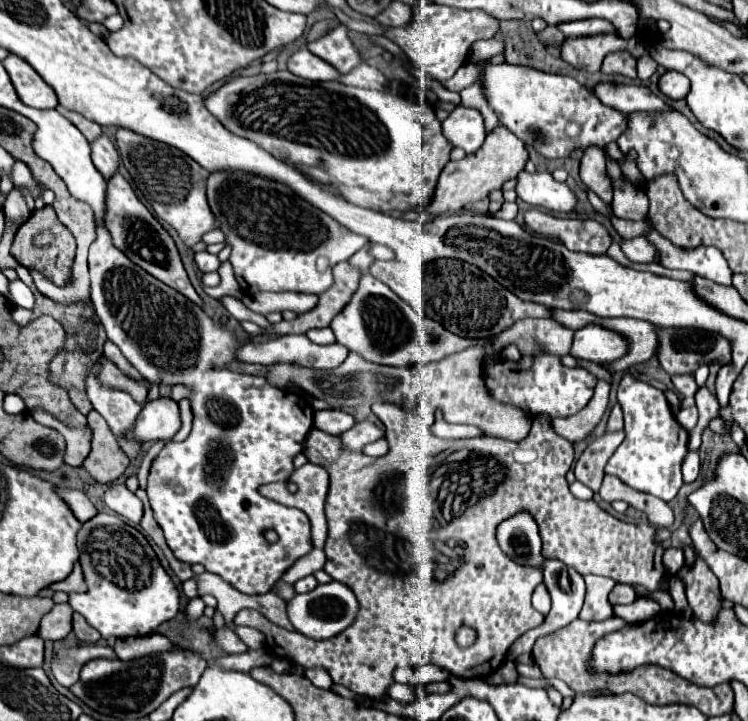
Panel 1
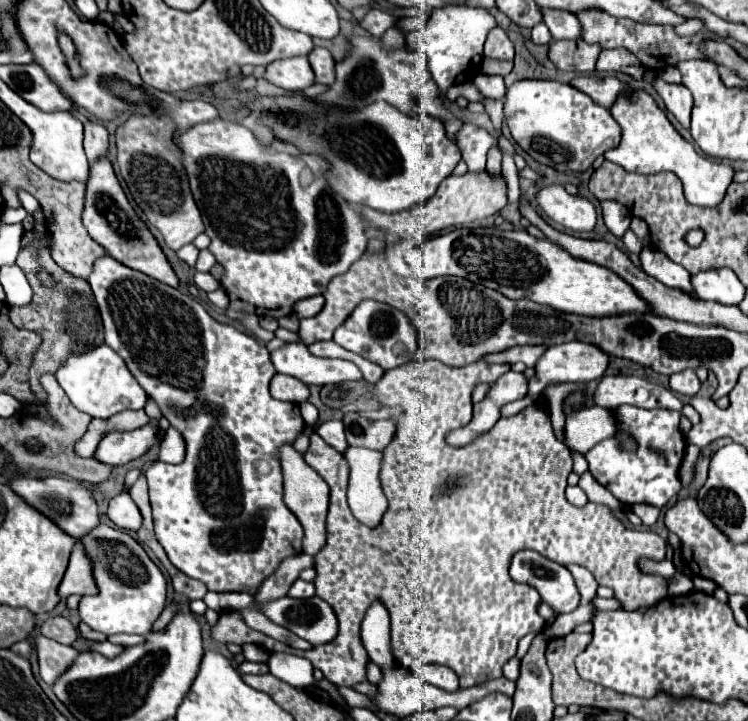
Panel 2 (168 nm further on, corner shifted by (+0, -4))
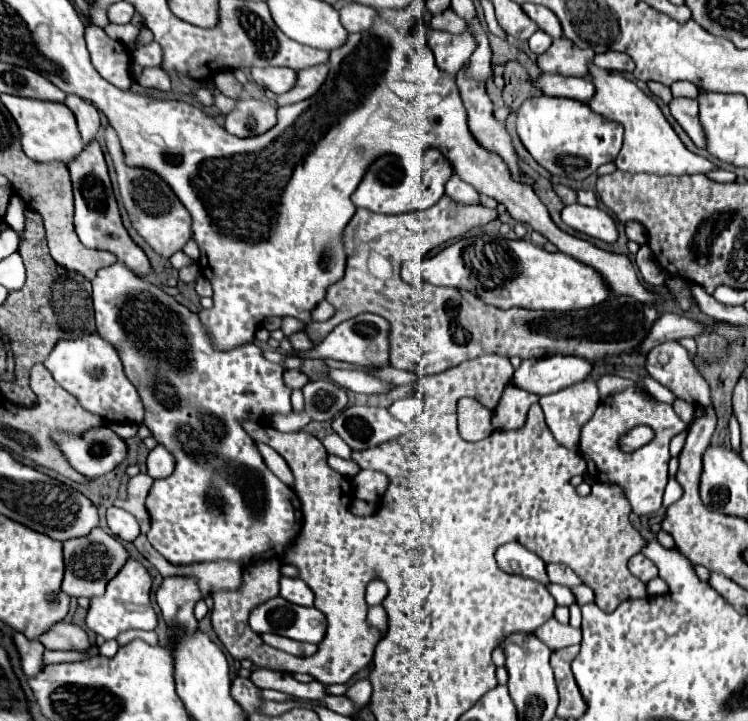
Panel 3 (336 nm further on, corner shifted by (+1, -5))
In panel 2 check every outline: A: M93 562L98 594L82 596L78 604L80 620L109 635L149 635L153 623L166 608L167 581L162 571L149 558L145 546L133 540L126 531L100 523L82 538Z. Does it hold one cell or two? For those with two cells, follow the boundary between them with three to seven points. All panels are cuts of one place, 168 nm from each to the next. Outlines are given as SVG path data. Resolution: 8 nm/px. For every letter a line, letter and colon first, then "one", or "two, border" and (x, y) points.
A: one

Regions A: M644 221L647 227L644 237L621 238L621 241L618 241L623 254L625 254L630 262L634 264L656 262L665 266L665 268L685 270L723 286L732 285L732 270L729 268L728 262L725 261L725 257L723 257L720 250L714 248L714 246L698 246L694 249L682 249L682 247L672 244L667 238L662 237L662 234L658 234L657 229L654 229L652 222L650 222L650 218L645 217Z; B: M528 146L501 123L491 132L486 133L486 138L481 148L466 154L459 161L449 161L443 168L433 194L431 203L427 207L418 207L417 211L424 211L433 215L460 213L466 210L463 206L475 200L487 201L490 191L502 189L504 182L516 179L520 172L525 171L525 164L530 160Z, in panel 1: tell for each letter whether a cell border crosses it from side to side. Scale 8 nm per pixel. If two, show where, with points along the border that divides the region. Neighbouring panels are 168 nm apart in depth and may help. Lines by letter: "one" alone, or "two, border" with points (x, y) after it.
A: two, border (644, 236), (654, 249), (658, 262)
B: one

